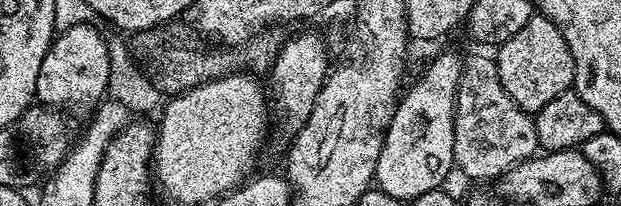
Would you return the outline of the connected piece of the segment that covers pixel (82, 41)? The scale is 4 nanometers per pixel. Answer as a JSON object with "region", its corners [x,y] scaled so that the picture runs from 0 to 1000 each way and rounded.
{"region":[[[148,112],[121,121],[101,146],[85,194],[61,345],[56,485],[63,505],[79,519],[111,510],[116,529],[135,529],[140,510],[153,515],[172,456],[177,364],[174,204],[169,165],[161,165],[155,131]]]}

